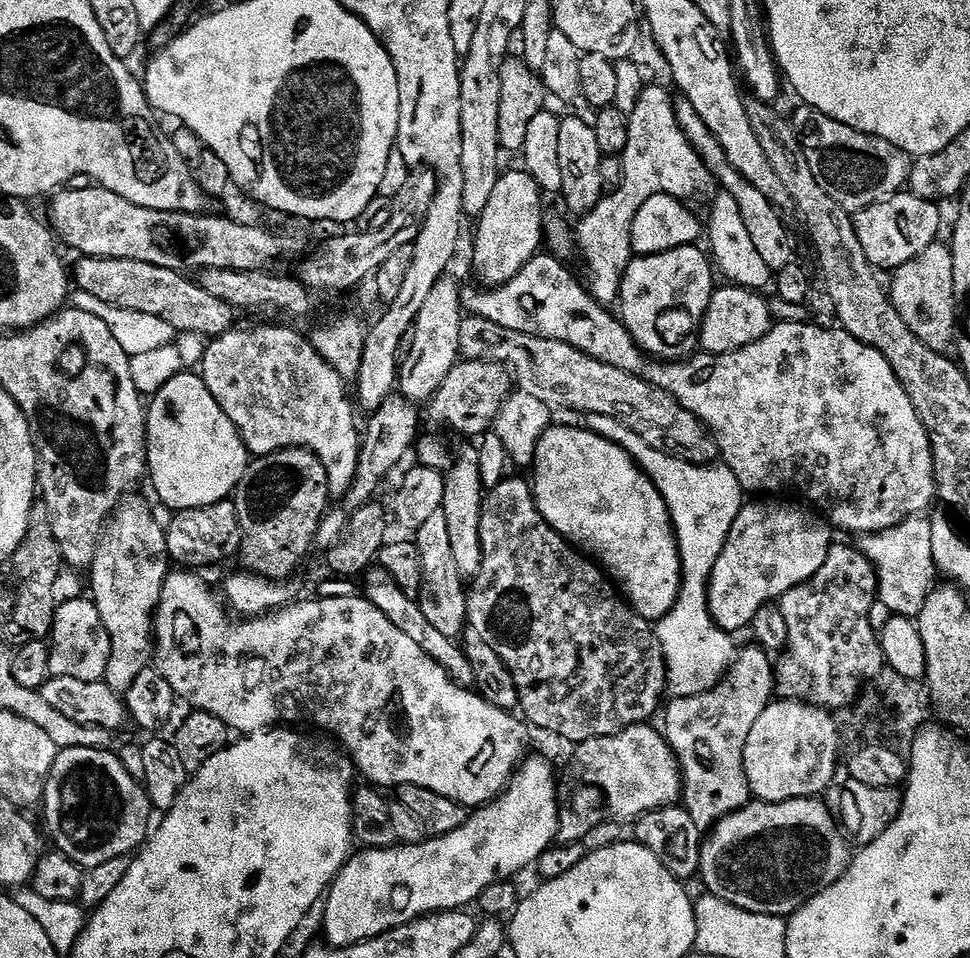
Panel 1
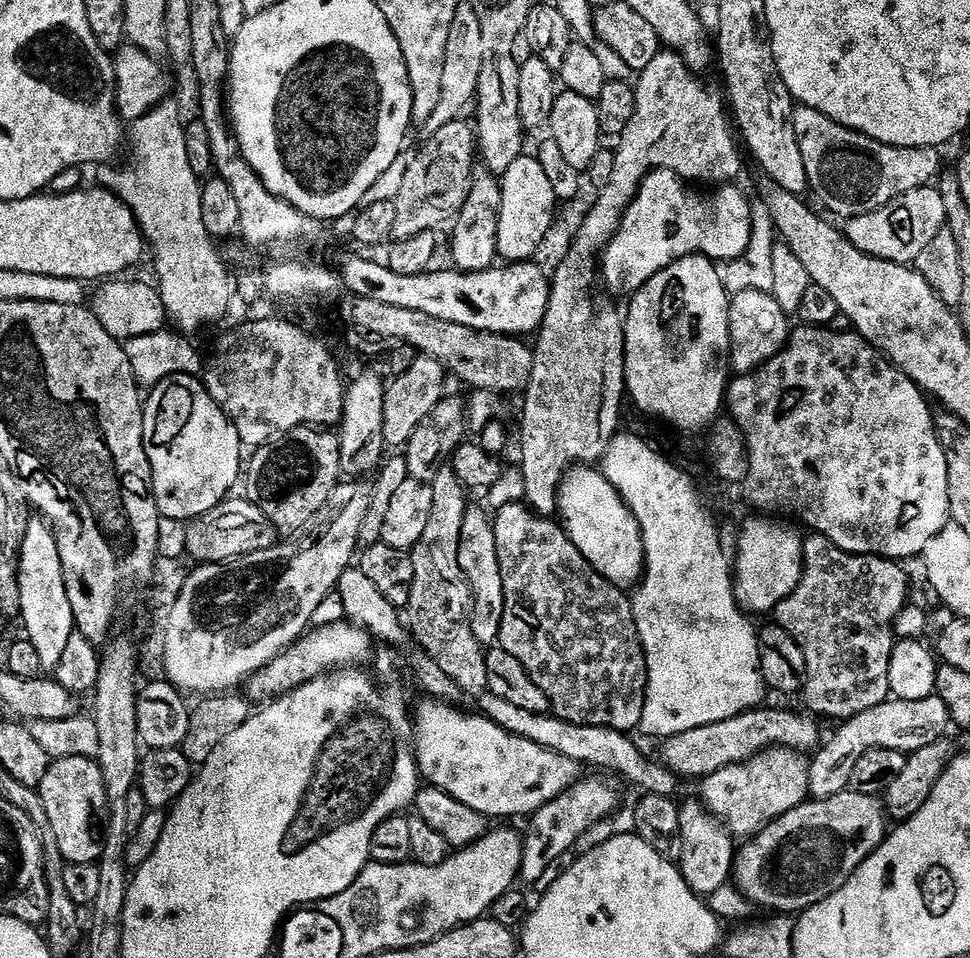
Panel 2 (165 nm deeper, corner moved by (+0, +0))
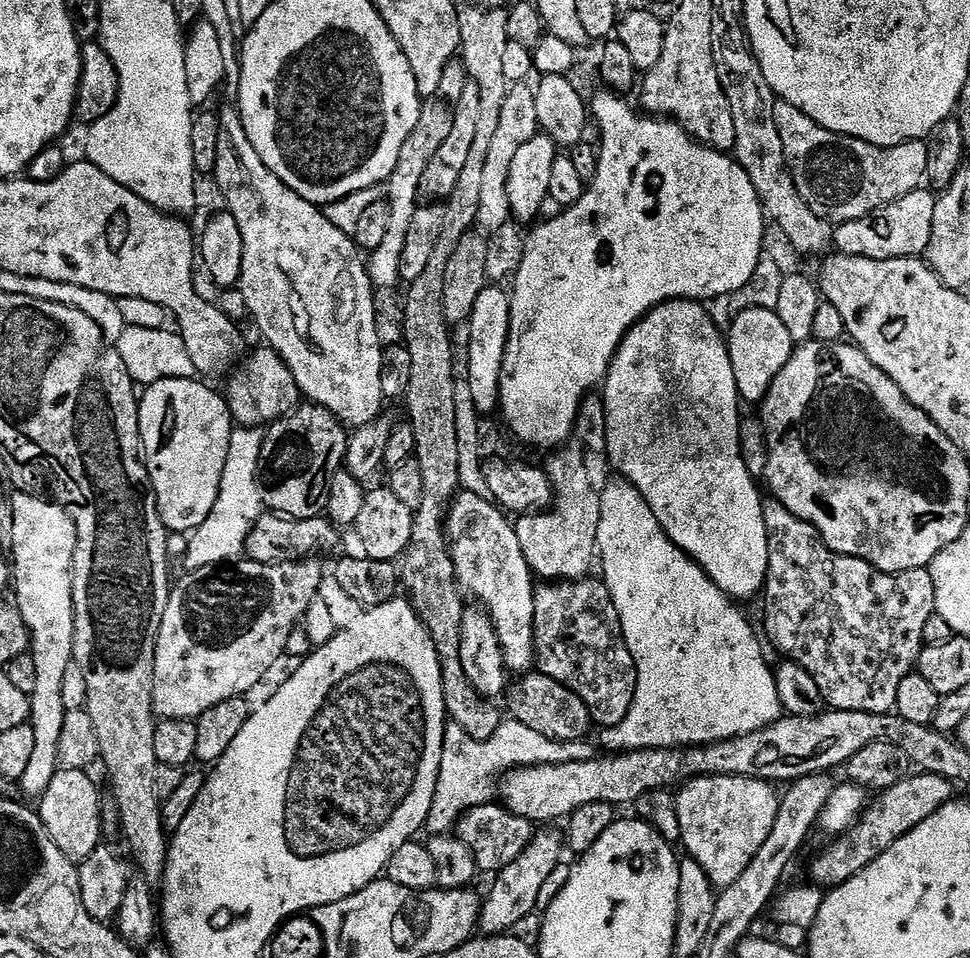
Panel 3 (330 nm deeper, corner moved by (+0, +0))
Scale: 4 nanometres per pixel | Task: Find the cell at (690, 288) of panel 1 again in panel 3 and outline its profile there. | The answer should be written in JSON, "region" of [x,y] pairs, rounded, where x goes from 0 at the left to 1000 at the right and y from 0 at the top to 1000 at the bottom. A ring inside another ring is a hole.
{"region":[[[689,313],[676,322],[671,322],[667,328],[658,335],[639,359],[631,381],[627,384],[627,391],[623,394],[621,402],[621,416],[625,428],[625,459],[627,461],[627,482],[632,490],[635,489],[640,498],[653,505],[666,520],[670,532],[674,532],[674,541],[682,549],[682,553],[695,566],[695,570],[702,572],[713,586],[721,591],[728,600],[734,604],[736,612],[744,616],[756,627],[771,626],[774,622],[782,623],[788,617],[788,604],[792,598],[792,554],[788,540],[789,519],[784,518],[779,510],[780,498],[773,495],[770,482],[767,481],[767,469],[763,458],[763,445],[765,442],[765,419],[761,411],[761,403],[757,399],[757,382],[753,378],[751,356],[744,342],[734,335],[727,318],[720,313]]]}

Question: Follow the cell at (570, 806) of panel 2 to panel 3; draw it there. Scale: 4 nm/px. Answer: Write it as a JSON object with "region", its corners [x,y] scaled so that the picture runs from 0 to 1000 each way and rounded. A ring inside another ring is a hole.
{"region":[[[554,867],[548,874],[546,883],[526,900],[516,910],[510,911],[507,928],[503,935],[498,936],[495,945],[494,972],[501,977],[519,977],[527,974],[528,968],[542,954],[554,951],[553,941],[558,926],[562,924],[563,916],[570,911],[571,906],[579,901],[577,894],[577,881],[579,885],[579,873],[573,868]]]}

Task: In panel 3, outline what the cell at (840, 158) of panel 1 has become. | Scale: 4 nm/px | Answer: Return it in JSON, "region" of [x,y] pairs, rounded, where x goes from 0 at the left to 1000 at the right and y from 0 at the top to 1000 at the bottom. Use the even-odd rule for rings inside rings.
{"region":[[[801,103],[798,111],[798,127],[802,130],[802,140],[806,140],[806,157],[810,161],[812,178],[816,181],[819,190],[823,194],[823,203],[831,207],[839,223],[843,223],[859,235],[871,234],[896,225],[901,219],[911,217],[926,207],[945,199],[954,191],[957,152],[953,146],[939,146],[921,154],[906,154],[885,144],[860,140],[860,136],[852,136],[843,132],[843,127],[827,119],[823,111],[814,111],[814,106],[805,103]]]}

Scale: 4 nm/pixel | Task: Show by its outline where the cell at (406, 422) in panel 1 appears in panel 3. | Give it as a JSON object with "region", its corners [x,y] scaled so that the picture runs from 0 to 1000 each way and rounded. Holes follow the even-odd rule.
{"region":[[[319,582],[305,585],[294,589],[271,589],[265,585],[248,584],[242,591],[224,591],[221,593],[197,594],[186,606],[180,606],[179,613],[173,619],[173,632],[171,641],[167,641],[167,653],[163,658],[161,667],[161,682],[159,683],[159,724],[157,725],[157,741],[165,752],[205,752],[216,737],[225,737],[225,733],[233,733],[233,729],[242,727],[253,728],[260,716],[270,711],[272,705],[287,686],[296,678],[296,667],[301,659],[307,656],[318,640],[321,630],[327,629],[330,620],[330,609],[336,602],[336,596],[329,589],[329,584]]]}

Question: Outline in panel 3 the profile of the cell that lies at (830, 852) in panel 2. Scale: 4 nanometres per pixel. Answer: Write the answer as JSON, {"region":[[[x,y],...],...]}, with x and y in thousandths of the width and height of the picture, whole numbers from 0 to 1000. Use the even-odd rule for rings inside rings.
{"region":[[[948,806],[937,809],[928,814],[922,820],[918,820],[909,828],[906,828],[888,848],[881,862],[861,874],[854,882],[842,891],[837,898],[837,914],[842,924],[861,925],[870,923],[880,912],[888,910],[901,896],[905,896],[926,875],[938,871],[942,862],[946,862],[959,850],[963,850],[971,841],[975,841],[984,834],[982,815],[966,807]]]}

